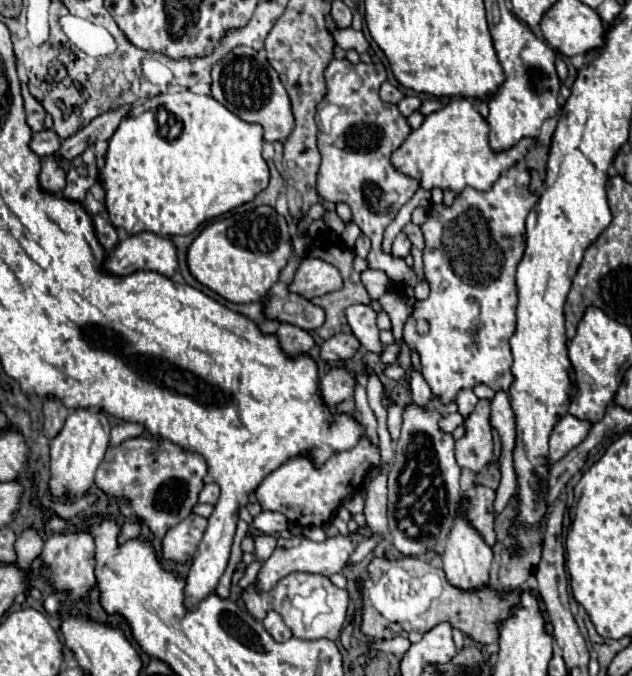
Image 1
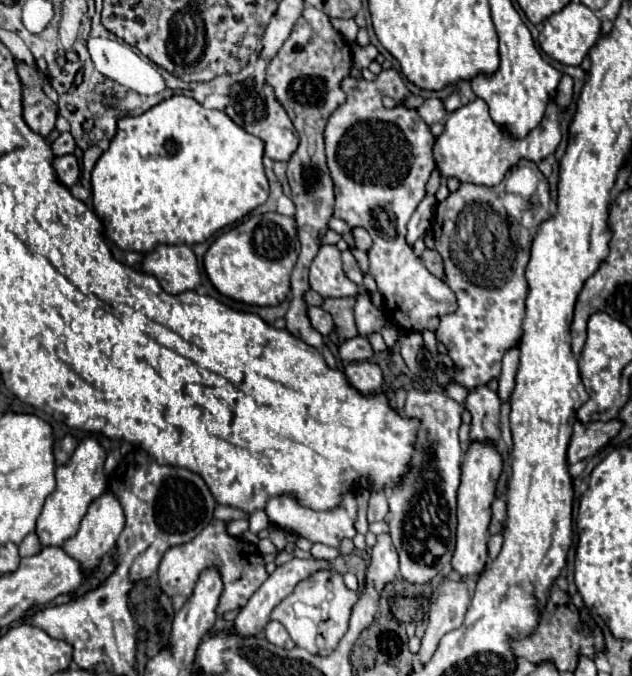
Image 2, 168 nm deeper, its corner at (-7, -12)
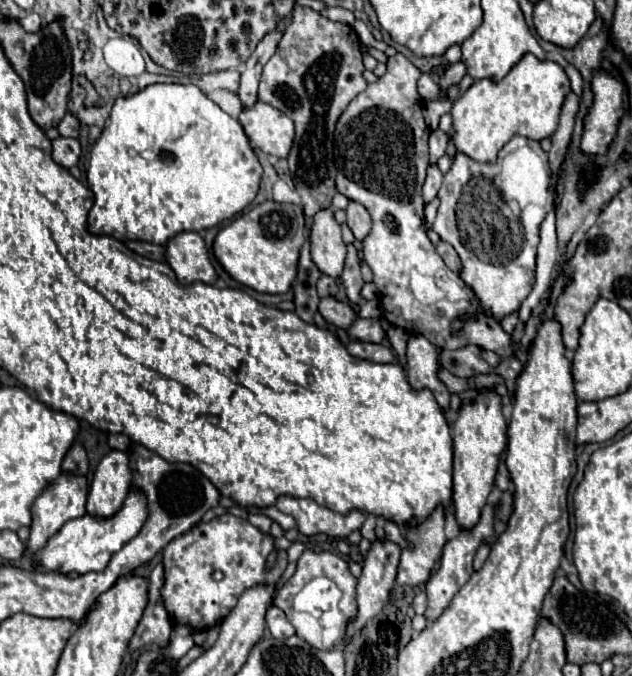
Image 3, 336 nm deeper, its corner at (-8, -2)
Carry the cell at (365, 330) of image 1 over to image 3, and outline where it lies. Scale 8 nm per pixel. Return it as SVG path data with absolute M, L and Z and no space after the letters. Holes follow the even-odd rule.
M348 244L348 256L346 256L346 266L344 266L344 272L340 276L344 288L346 288L346 294L350 298L352 304L362 304L362 286L364 286L364 280L362 280L362 274L360 274L360 260L358 260L358 252L352 244Z

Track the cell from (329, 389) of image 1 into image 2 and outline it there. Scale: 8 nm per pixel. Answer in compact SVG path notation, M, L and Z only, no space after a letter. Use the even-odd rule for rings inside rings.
M351 362L345 366L345 376L363 394L373 394L383 386L381 368L375 362Z

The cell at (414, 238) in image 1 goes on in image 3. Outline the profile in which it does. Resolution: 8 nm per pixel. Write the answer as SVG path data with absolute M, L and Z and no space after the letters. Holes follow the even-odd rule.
M438 242L436 244L436 252L442 256L442 260L444 260L444 264L450 268L450 270L454 270L454 272L458 272L460 270L460 260L458 260L458 254L456 254L456 250L448 244L448 242Z

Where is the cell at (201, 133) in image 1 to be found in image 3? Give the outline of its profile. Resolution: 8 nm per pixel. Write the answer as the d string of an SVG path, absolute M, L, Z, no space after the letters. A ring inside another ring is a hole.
M152 84L148 88L144 88L138 94L126 96L126 98L118 98L112 106L110 112L110 120L108 126L102 130L98 142L94 144L92 152L90 152L90 168L88 168L88 186L94 192L94 206L88 214L88 230L92 234L98 236L112 236L118 240L144 240L144 242L152 242L152 244L166 244L174 234L178 232L200 232L206 228L212 228L224 220L230 220L234 214L240 214L256 196L258 186L260 186L260 178L262 178L262 166L250 146L250 140L242 128L242 124L232 118L230 114L226 114L218 104L214 104L202 90L198 90L194 84Z

